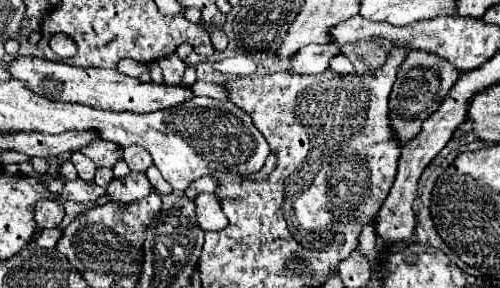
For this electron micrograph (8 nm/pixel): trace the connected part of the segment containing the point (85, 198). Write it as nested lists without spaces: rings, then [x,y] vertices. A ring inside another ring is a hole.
[[[80,178],[68,180],[64,188],[58,192],[62,200],[72,200],[72,202],[96,202],[98,198],[106,196],[106,190],[96,186],[94,182],[84,182]]]

